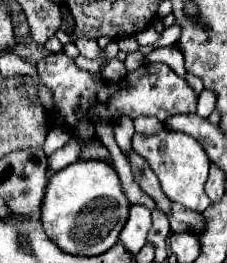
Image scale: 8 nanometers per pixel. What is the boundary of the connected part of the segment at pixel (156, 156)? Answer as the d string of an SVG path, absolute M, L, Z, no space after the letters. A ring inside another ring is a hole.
M165 129L159 131L157 135L151 135L151 137L135 133L133 135L133 151L147 159L153 173L159 177L163 193L171 201L181 203L183 207L197 211L197 213L203 213L209 207L211 199L207 197L203 187L205 187L205 181L207 181L211 161L207 157L207 153L203 153L203 147L199 145L199 141L195 141L191 135L185 135L185 133L179 133L179 131L171 133L171 131L165 131Z

